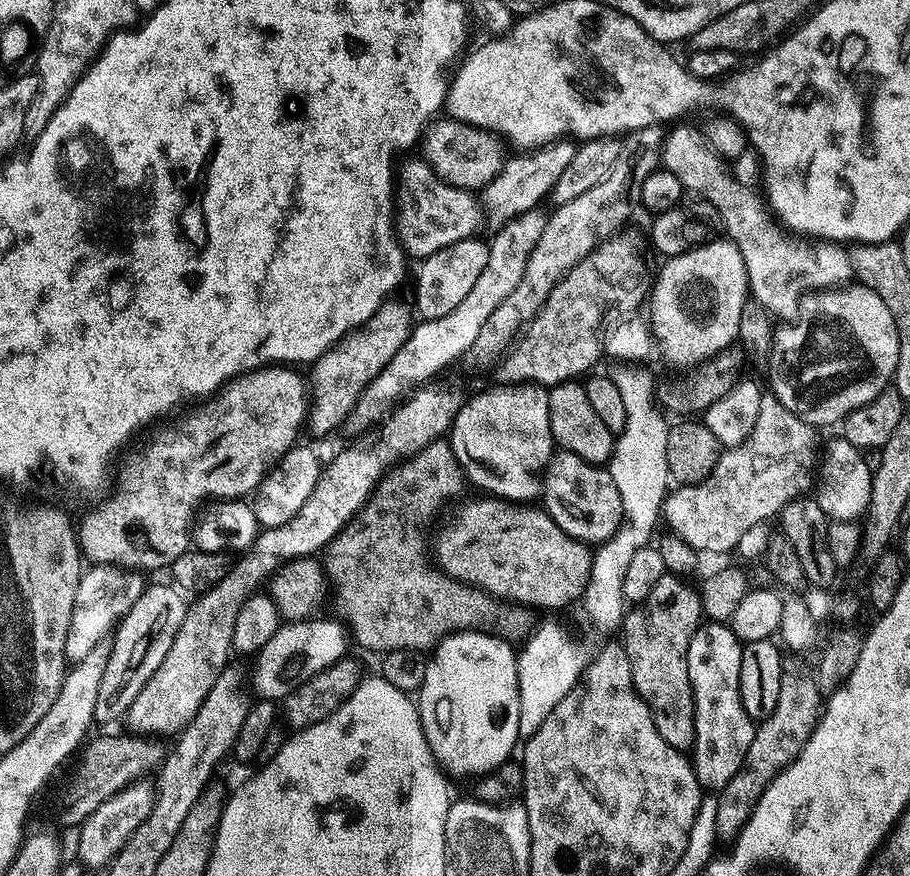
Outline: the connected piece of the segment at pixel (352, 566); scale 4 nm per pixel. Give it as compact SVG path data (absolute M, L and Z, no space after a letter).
M444 438L433 440L420 452L388 468L352 521L323 549L324 574L331 595L332 592L336 595L339 619L346 625L355 643L357 640L362 647L385 654L398 650L431 650L455 632L485 632L509 642L523 642L532 635L533 609L492 596L474 584L453 579L434 563L430 555L428 527L443 510L444 503L454 499L463 490L464 484L464 470L452 453L451 443Z

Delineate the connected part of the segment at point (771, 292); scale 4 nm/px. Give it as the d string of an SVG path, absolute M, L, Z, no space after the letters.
M688 124L678 125L669 136L667 133L663 141L663 156L663 167L672 172L678 182L682 182L684 189L689 193L697 192L706 203L716 207L721 222L728 227L727 239L736 244L742 254L751 299L762 302L773 317L795 317L796 305L801 297L813 290L840 286L853 279L849 249L843 243L805 238L785 231L769 205L767 208L760 201L758 191L735 180L724 157L713 150L701 129L699 132Z

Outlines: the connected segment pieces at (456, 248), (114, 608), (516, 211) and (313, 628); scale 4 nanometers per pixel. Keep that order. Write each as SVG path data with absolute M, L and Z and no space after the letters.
M469 238L454 242L434 254L419 261L420 269L416 272L416 304L414 312L420 320L442 318L470 294L474 282L482 275L488 257L488 244L480 238Z
M97 564L89 567L81 575L78 582L78 594L74 598L74 610L70 618L70 630L66 634L66 650L64 651L65 661L75 662L90 653L95 645L116 628L120 617L124 616L138 602L138 598L144 592L146 580L143 580L141 573L136 570L125 570L117 568L115 564Z
M571 139L555 140L542 148L521 151L520 156L509 155L502 170L482 190L482 216L495 230L506 226L506 222L517 220L523 212L533 211L540 199L544 200L554 190L554 184L561 177L566 166L573 161L577 145Z
M339 619L293 620L281 623L280 629L262 646L262 650L255 653L256 665L252 668L252 688L257 697L268 702L280 702L285 699L304 680L308 680L326 670L334 663L346 656L350 636L345 625Z

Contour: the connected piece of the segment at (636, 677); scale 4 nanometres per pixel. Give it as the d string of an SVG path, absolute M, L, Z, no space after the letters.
M666 574L658 578L654 590L646 594L642 603L627 609L622 621L624 637L622 643L630 658L630 670L636 692L646 702L650 714L654 718L654 726L658 726L658 734L674 746L674 750L685 754L691 753L696 737L696 719L694 718L694 694L690 686L690 670L686 662L686 654L690 650L690 638L694 638L697 628L702 623L700 610L700 593L691 588L683 575Z

